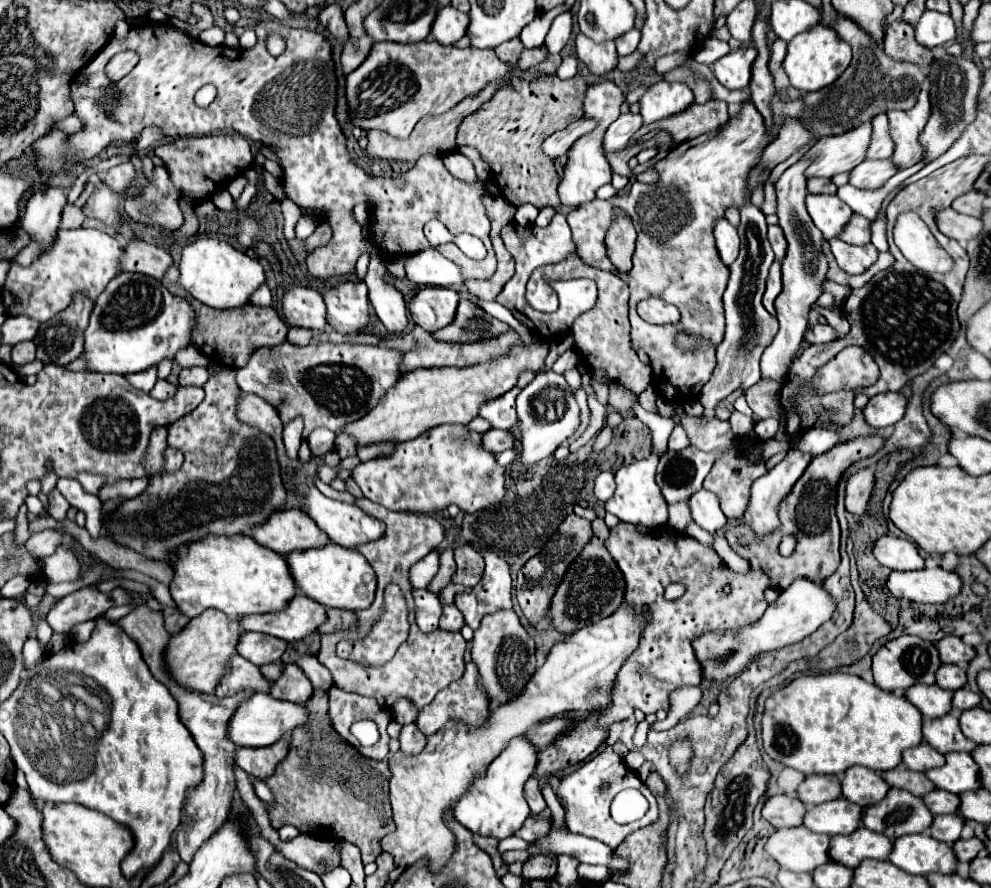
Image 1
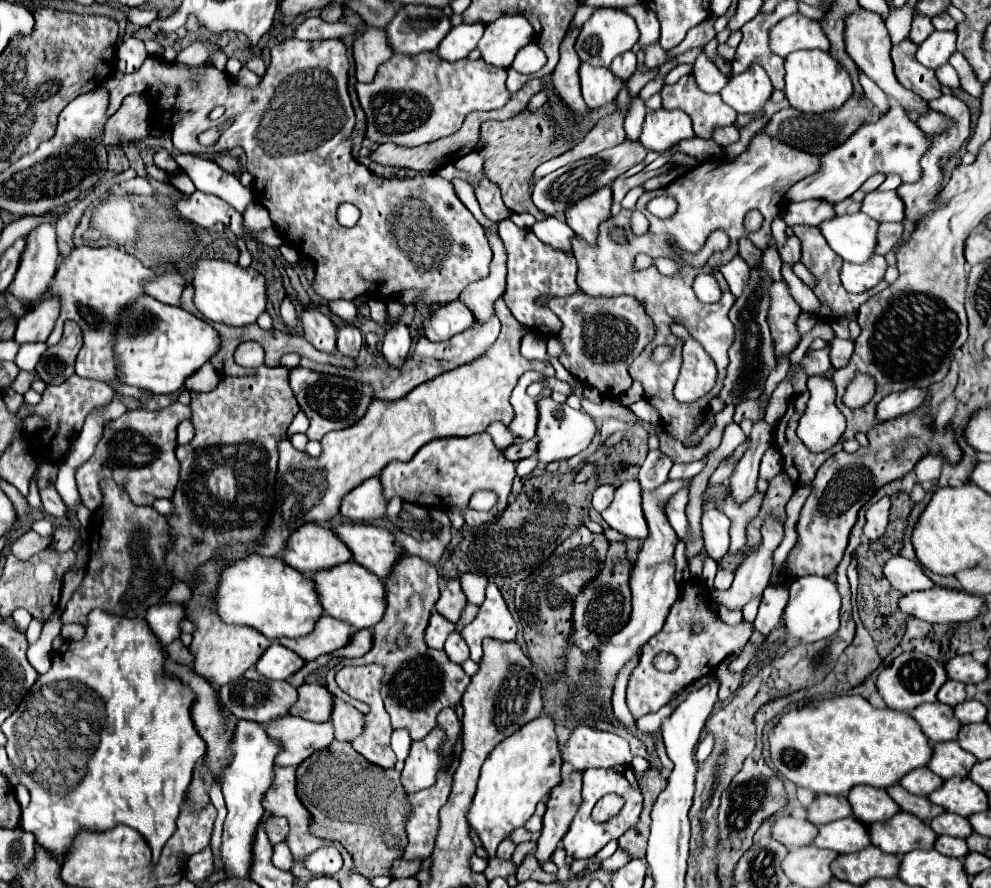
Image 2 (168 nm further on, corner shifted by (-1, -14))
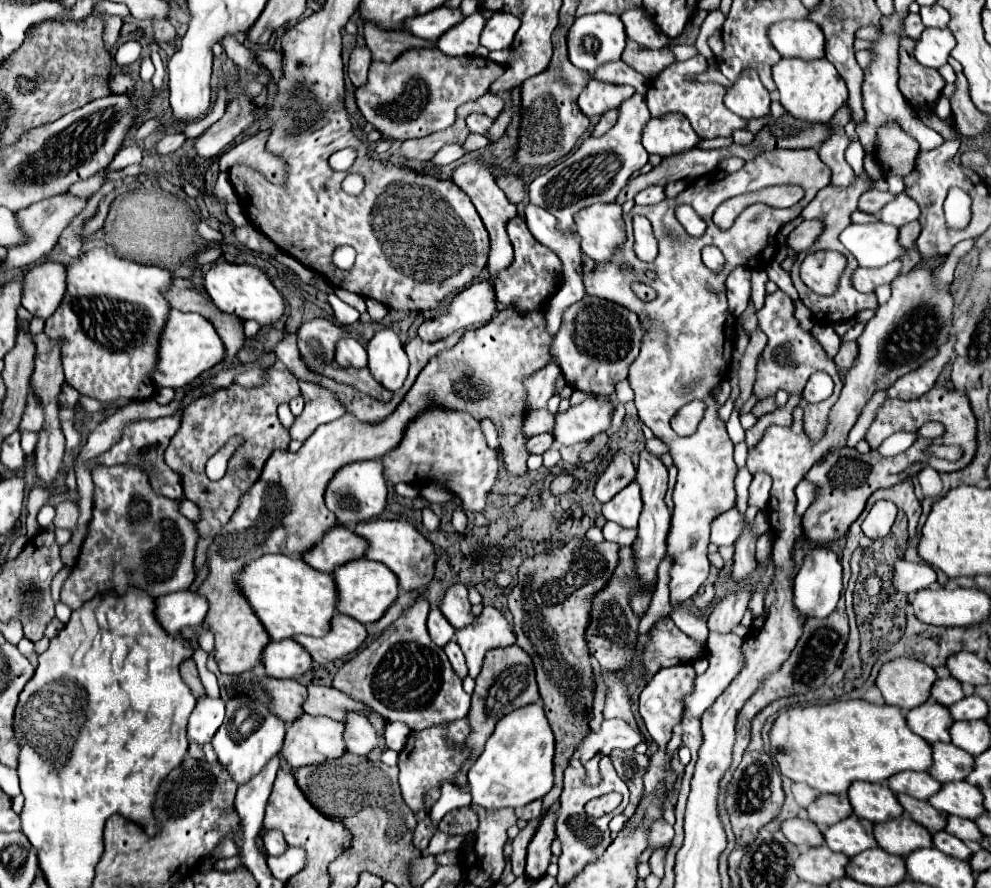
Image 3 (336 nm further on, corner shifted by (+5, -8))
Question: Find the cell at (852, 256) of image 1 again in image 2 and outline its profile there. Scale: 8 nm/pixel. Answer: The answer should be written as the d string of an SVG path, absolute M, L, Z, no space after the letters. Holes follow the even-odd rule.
M871 256L867 264L851 264L843 262L841 268L841 282L847 292L865 292L879 284L879 280L885 276L887 262L883 256Z

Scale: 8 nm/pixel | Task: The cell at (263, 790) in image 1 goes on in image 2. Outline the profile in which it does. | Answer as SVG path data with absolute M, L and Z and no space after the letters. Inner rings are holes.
M269 816L267 822L265 822L265 832L271 840L271 844L277 844L277 842L283 842L287 838L287 832L289 832L289 826L287 826L287 820L283 820L281 816Z

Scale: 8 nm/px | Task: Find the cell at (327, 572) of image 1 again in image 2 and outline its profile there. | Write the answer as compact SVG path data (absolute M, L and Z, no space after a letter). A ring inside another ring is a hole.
M349 560L343 566L315 572L311 576L311 580L317 588L325 614L329 614L337 620L343 620L357 630L371 628L381 620L381 616L385 612L385 584L381 582L381 578L377 578L373 572L365 570L363 566Z

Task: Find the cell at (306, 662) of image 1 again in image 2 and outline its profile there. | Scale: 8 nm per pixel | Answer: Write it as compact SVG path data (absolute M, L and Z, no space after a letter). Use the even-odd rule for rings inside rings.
M333 696L331 724L335 728L337 740L351 742L363 730L363 714L359 710L355 710L351 704L347 704L345 700L339 700L337 696Z

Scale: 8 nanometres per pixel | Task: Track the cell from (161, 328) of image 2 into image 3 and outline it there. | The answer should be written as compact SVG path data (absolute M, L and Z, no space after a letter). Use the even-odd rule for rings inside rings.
M171 310L165 330L161 334L159 368L157 372L153 372L153 382L157 386L167 386L173 390L185 388L203 372L211 370L223 360L225 360L225 346L207 318L203 318L201 314L185 314L179 310Z

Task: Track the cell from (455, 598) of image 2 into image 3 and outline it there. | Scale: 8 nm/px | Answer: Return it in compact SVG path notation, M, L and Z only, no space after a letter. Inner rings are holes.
M453 584L447 590L439 608L445 614L445 618L451 622L453 628L471 626L477 620L477 616L473 616L471 612L471 602L467 598L467 590L463 584Z

